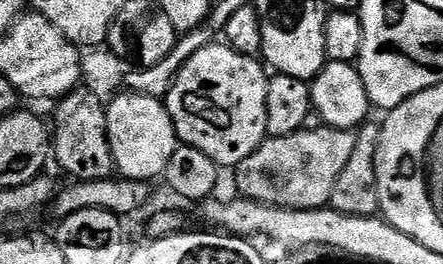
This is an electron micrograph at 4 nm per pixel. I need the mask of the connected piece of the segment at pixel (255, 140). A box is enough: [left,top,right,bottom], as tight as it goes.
[163,41,269,169]

